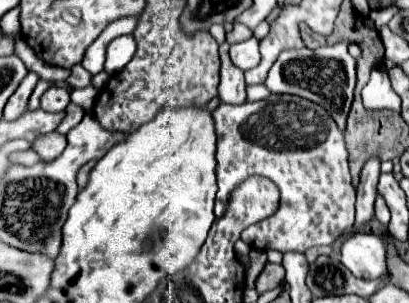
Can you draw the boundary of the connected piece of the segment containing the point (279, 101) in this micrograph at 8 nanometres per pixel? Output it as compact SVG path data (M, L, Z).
M271 93L267 99L255 103L241 103L241 105L227 105L221 103L215 111L215 129L217 129L217 197L215 197L215 217L225 213L229 195L235 191L239 183L253 175L267 177L279 189L279 209L259 221L249 225L241 239L251 245L253 249L267 251L307 251L309 247L317 245L333 245L333 241L351 231L355 223L355 189L351 185L351 175L347 167L347 147L343 141L341 131L333 123L331 115L313 101L301 99L297 95L275 95Z

